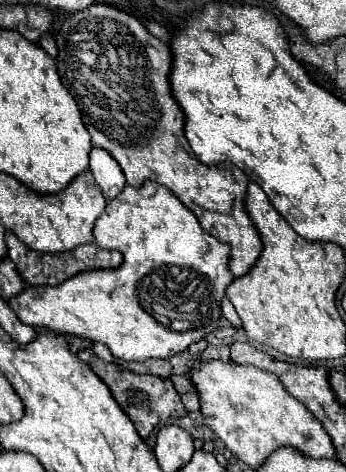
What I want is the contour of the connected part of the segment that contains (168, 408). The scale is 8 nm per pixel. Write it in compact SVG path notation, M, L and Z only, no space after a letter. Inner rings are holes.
M81 350L77 352L77 356L89 364L89 368L109 386L115 402L121 406L121 410L131 418L131 422L135 424L137 432L141 438L147 438L157 426L167 424L169 420L181 418L185 416L185 408L181 404L181 398L177 396L173 384L169 378L161 378L161 376L151 376L151 374L135 374L129 370L123 370L117 364L109 364L103 362L101 358L97 358L91 350Z

